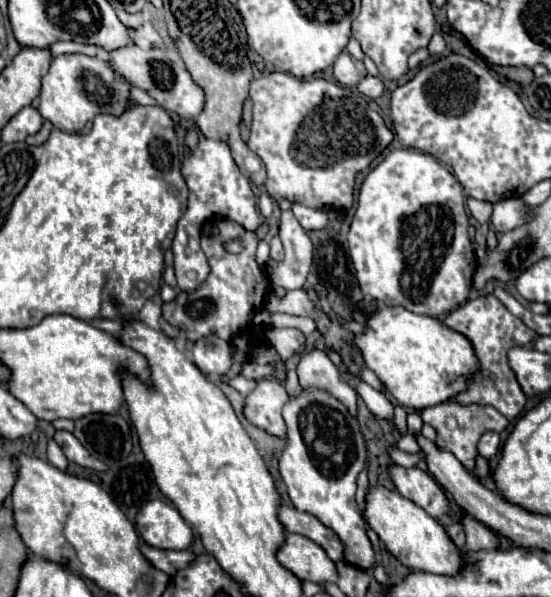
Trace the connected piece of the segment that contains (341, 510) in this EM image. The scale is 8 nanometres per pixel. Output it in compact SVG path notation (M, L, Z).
M287 371L285 387L289 391L291 401L283 407L283 419L287 423L287 447L279 459L279 473L287 487L289 499L295 509L315 515L325 527L329 527L339 537L345 549L347 563L359 569L371 569L373 567L373 545L365 533L365 523L355 503L355 489L357 489L355 479L365 463L365 445L363 445L359 423L349 415L347 407L339 403L337 399L333 399L329 393L311 389L311 387L309 389L301 387L295 371Z

